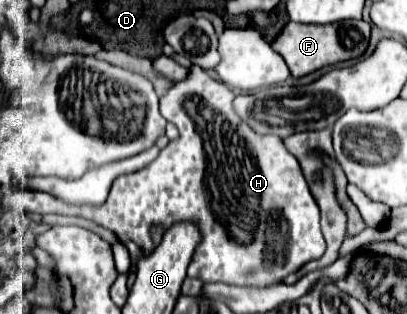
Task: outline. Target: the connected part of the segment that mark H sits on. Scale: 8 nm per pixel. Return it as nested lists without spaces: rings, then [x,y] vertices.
[[[191,65],[187,77],[175,81],[159,99],[161,115],[169,123],[177,125],[181,135],[179,139],[169,141],[169,145],[161,149],[153,163],[141,171],[121,175],[119,181],[113,183],[103,205],[67,205],[49,193],[23,191],[23,209],[37,215],[77,215],[115,231],[119,241],[129,249],[133,267],[141,255],[149,255],[155,247],[149,237],[151,225],[161,223],[165,229],[169,229],[177,221],[195,221],[201,229],[203,241],[191,259],[187,273],[189,277],[195,277],[203,283],[219,281],[251,287],[281,283],[289,273],[295,273],[301,265],[325,253],[325,239],[319,229],[319,207],[301,173],[299,161],[285,149],[283,139],[277,135],[257,135],[247,123],[239,121],[239,117],[233,113],[233,97],[235,93],[225,83],[211,79],[199,65]]]

